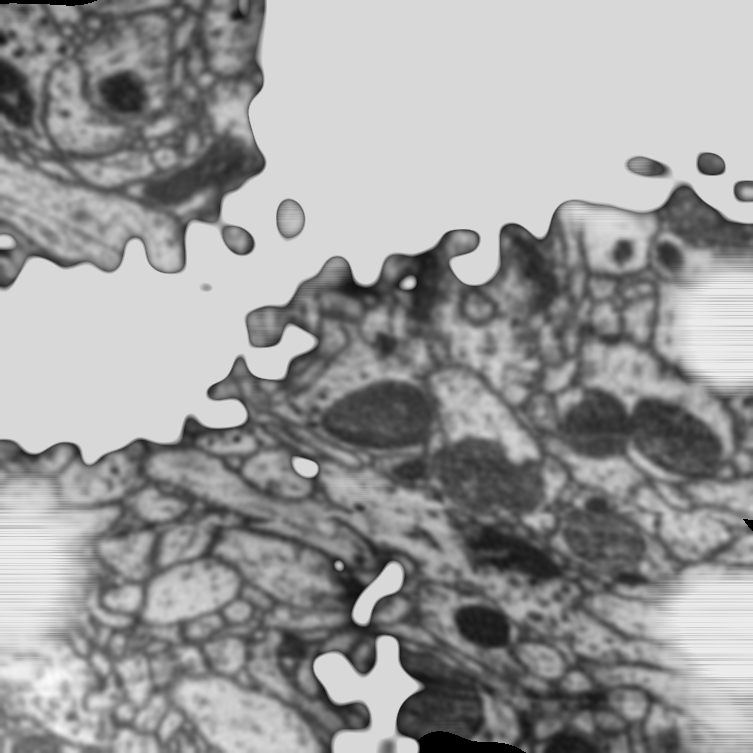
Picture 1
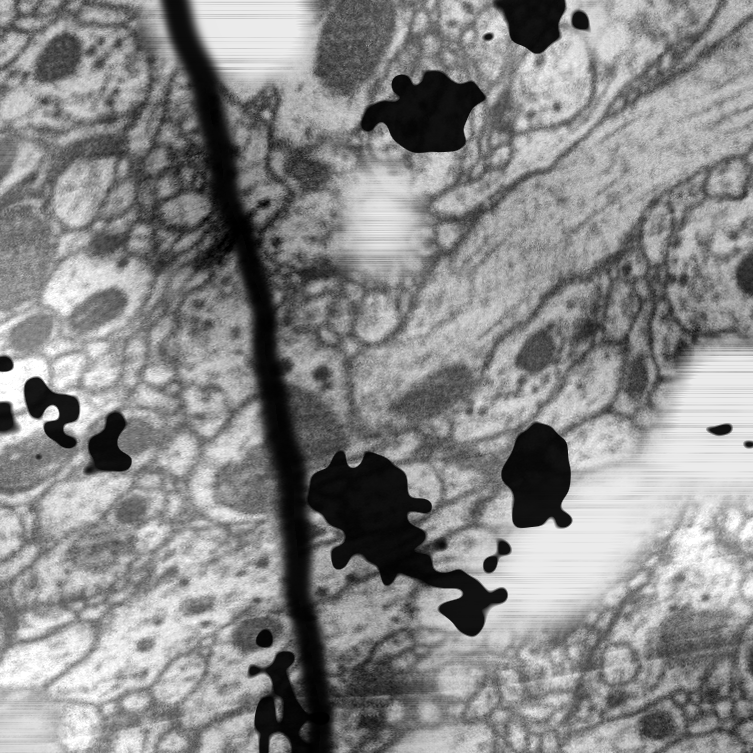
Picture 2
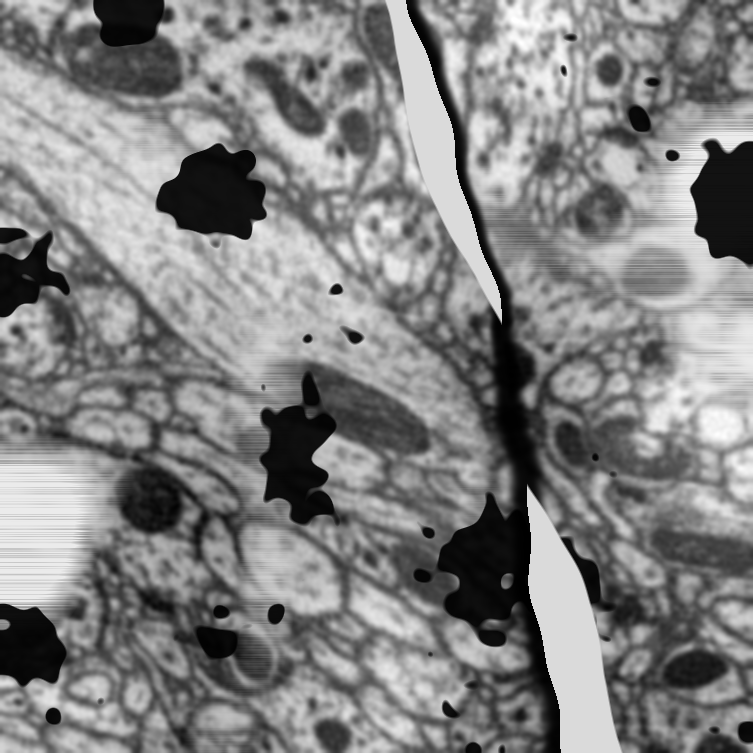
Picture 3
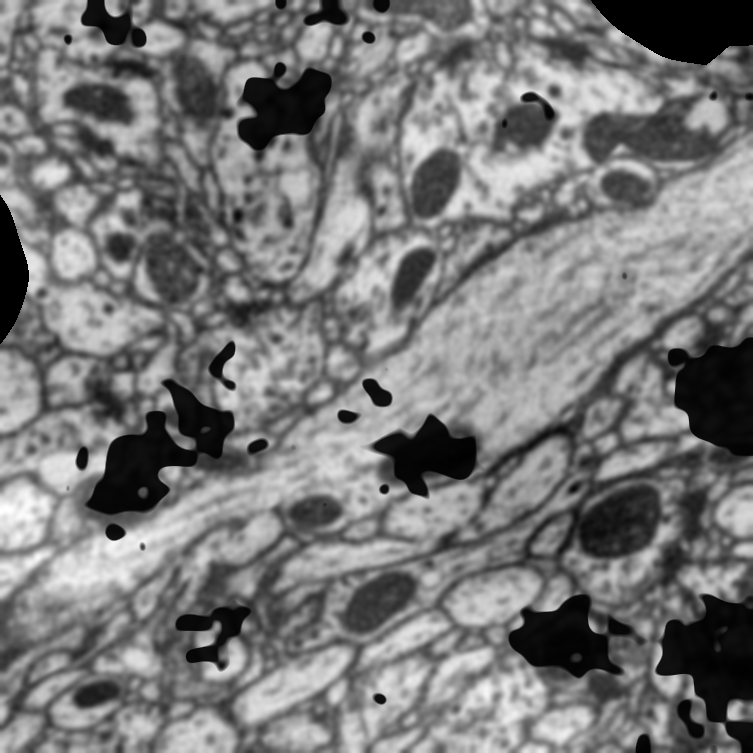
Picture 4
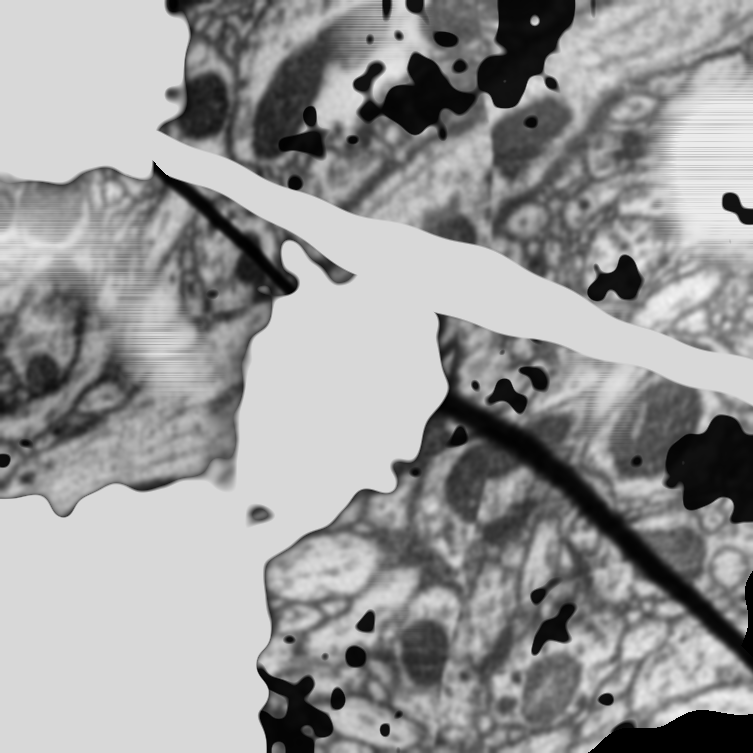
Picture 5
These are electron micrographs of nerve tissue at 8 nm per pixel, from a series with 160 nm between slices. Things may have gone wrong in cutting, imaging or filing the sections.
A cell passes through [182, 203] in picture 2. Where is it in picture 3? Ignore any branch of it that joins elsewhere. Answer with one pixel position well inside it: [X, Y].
[618, 162]

